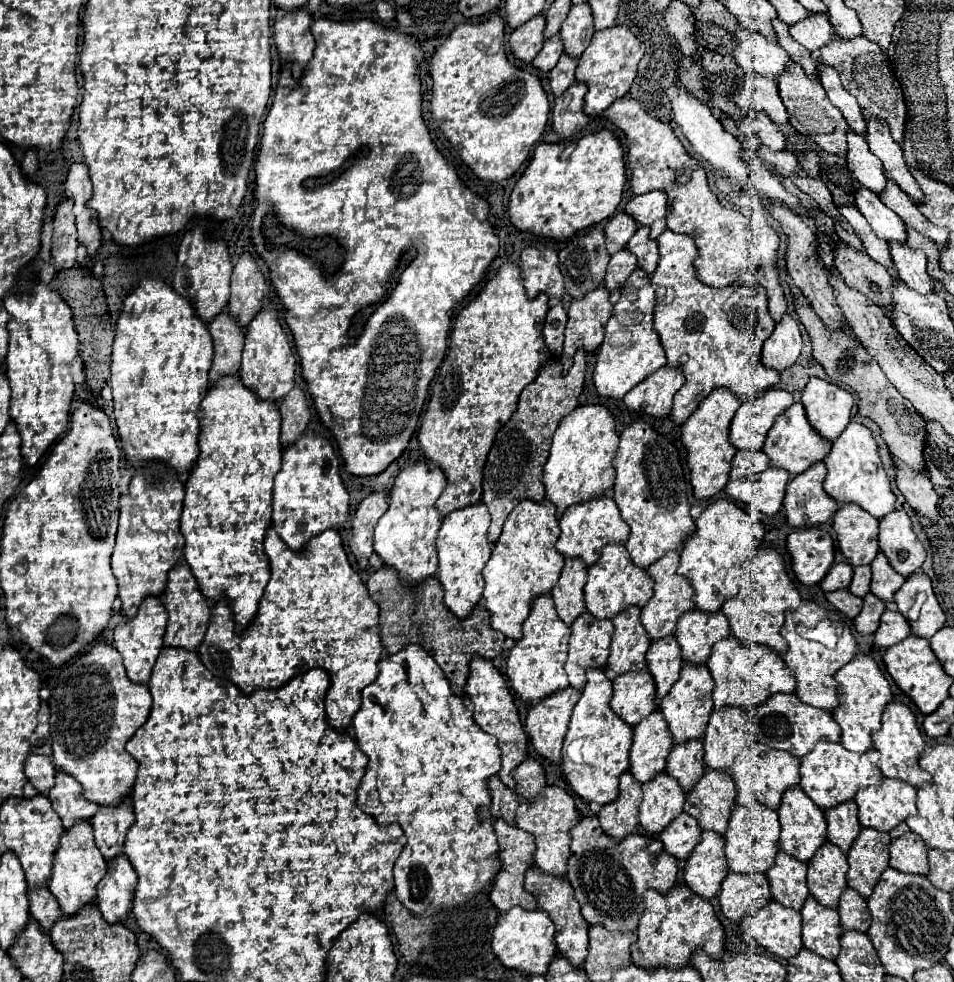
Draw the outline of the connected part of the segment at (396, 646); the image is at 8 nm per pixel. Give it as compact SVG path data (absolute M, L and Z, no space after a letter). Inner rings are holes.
M382 567L370 575L368 591L370 597L380 607L380 629L382 629L380 635L386 647L386 655L394 655L412 643L420 645L436 659L446 679L450 681L454 695L458 697L466 695L464 687L470 671L468 669L470 661L474 657L492 661L504 649L504 635L496 633L490 627L490 615L482 605L478 605L464 621L460 621L454 613L450 613L450 609L444 605L442 585L436 577L426 579L418 587L412 587L408 583L402 583L392 567Z

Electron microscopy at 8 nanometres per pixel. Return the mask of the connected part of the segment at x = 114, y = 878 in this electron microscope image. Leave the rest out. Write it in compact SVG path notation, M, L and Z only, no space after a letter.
M120 855L108 863L108 873L98 885L98 909L108 923L124 923L132 909L138 877L130 861Z

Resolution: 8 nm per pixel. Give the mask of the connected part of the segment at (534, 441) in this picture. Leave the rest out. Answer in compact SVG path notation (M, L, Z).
M578 351L572 363L572 371L562 377L562 365L558 357L552 357L534 383L530 383L518 401L518 409L512 419L498 431L496 441L490 449L486 467L484 467L484 493L482 501L488 507L492 517L488 543L496 543L506 517L510 511L524 499L542 501L544 499L544 485L542 485L542 467L548 459L552 435L562 417L570 415L578 407L578 395L584 387L584 371L586 371L586 353Z

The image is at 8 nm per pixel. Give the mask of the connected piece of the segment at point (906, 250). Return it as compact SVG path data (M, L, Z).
M890 241L890 255L894 261L894 267L900 275L900 279L916 289L918 293L930 293L932 291L932 279L926 273L926 257L920 249L910 249L908 245Z

